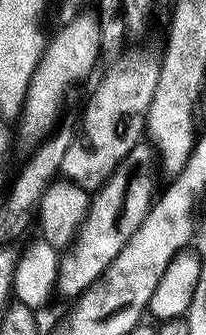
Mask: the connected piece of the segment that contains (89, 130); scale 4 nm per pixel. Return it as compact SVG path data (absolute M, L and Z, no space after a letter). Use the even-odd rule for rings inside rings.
M134 49L131 53L122 51L113 58L106 69L106 74L98 81L98 86L90 93L86 101L86 110L82 113L82 133L75 132L73 141L64 154L61 176L68 181L75 181L81 189L93 191L99 189L112 175L112 171L136 147L144 137L146 112L152 103L152 91L156 91L156 79L160 79L159 58L150 53L141 53Z

